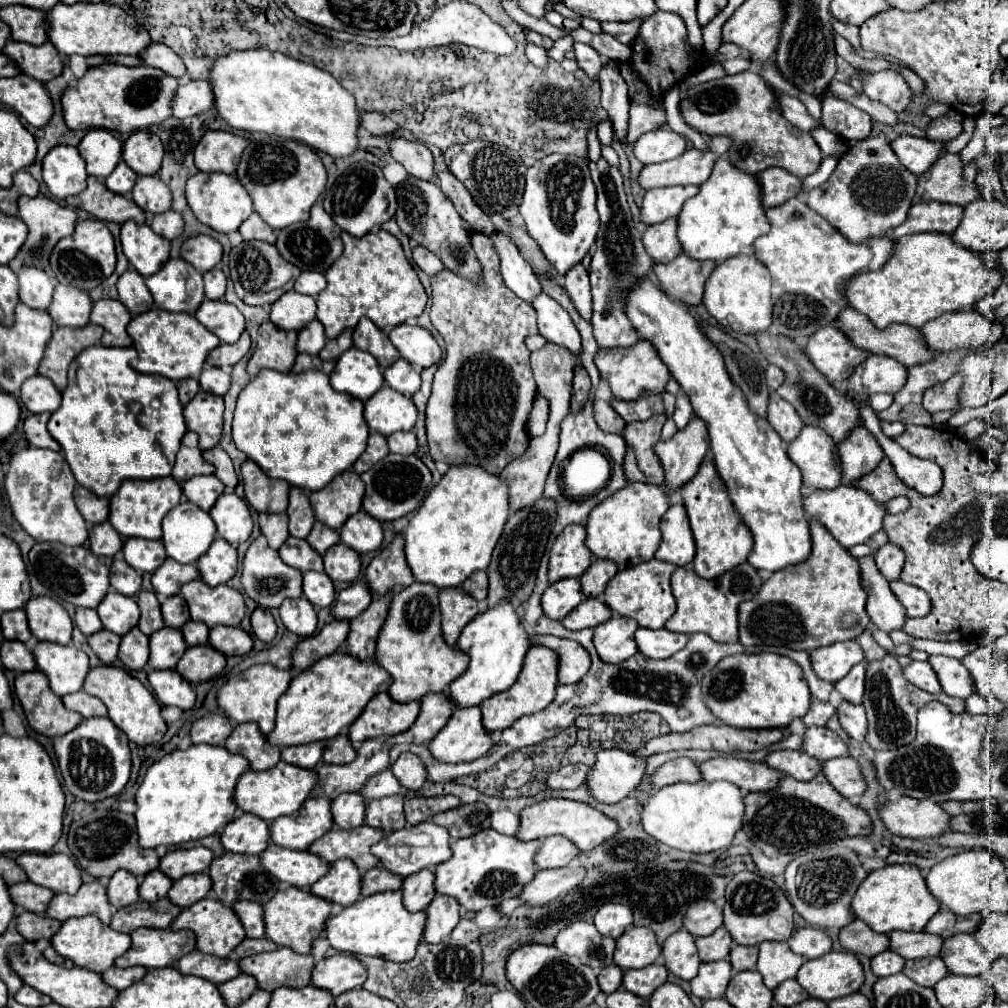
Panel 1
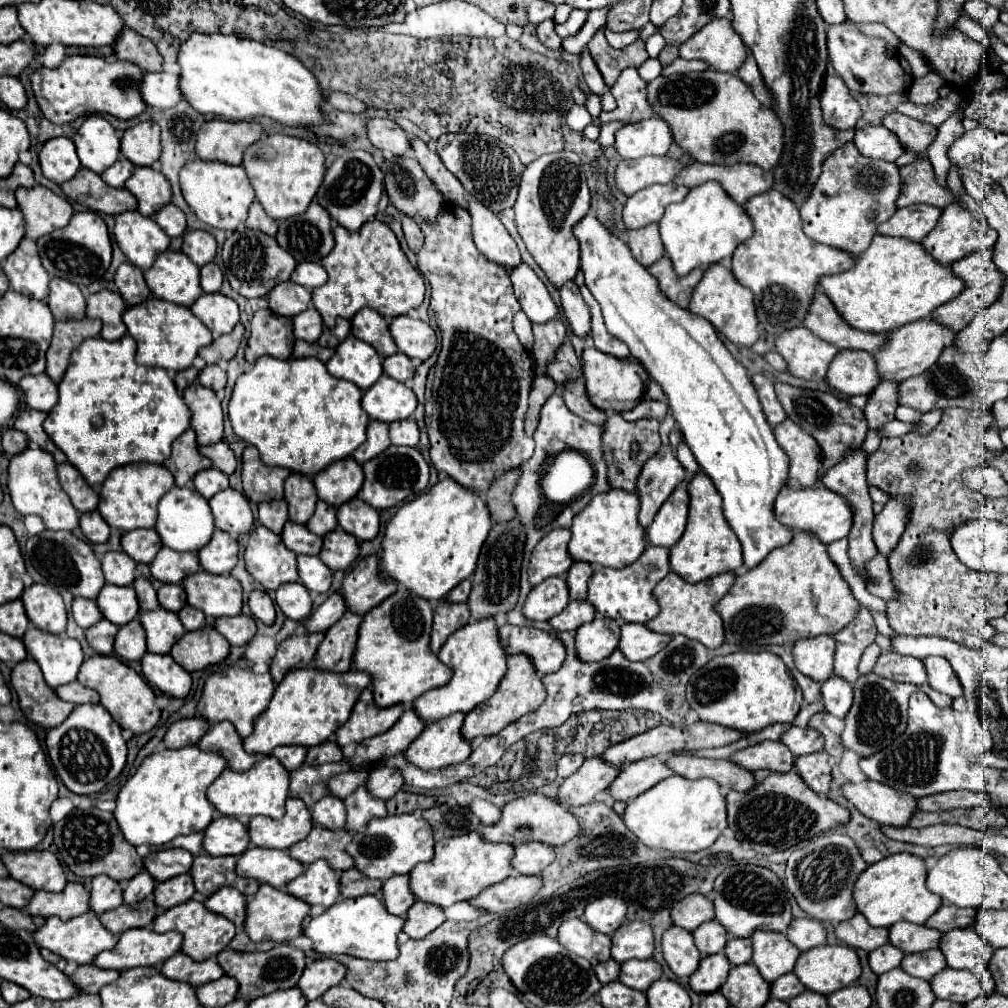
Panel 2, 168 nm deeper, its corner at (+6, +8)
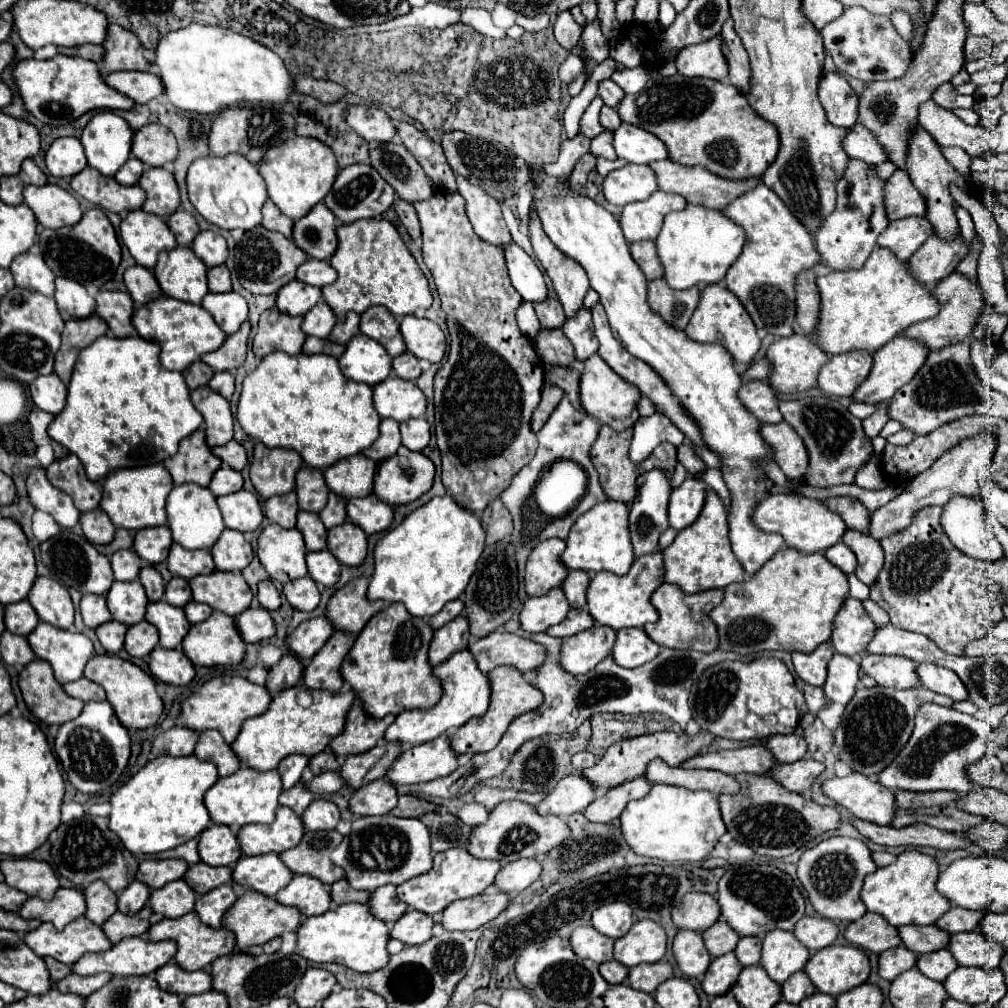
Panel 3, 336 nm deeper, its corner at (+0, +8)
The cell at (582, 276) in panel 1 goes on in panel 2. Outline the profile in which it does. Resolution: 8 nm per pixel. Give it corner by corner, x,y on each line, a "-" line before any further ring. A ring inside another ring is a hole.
575,281
563,285
561,305
563,305
563,313
565,313
567,321
569,321
571,333
581,337
581,339
587,339
589,331
591,331
591,315
589,315
589,307
583,301

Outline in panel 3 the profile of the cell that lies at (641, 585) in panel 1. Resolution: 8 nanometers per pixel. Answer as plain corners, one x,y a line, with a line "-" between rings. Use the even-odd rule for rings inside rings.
667,529
659,539
659,549
651,555
637,557
629,569
627,575
615,575
615,573
597,573
587,589
587,609
595,617
599,625
609,625
613,629
625,629
625,627
643,627
645,623
655,623
659,613
651,605
649,597
651,593
663,583
663,551
673,543
677,531

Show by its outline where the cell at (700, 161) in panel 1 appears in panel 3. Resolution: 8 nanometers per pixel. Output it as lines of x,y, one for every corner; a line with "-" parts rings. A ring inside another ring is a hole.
627,163
625,167
611,171
603,183
603,195
607,201
619,207
625,207
633,201
643,201
653,191
657,191
657,185
655,173
651,173
649,165

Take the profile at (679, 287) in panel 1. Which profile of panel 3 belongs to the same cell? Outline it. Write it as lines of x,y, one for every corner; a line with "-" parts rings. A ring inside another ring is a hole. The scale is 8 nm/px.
663,277
649,281
649,291
647,291
647,301
651,305
653,311
661,313
661,317
677,327
677,329
685,329
685,325
689,323
697,301
699,301
699,285
695,285
695,289
685,289
685,291
675,291
667,285
667,281
663,281

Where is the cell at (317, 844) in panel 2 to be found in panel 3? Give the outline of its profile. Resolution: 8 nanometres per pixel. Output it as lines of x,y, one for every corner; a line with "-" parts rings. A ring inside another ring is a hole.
307,831
297,847
283,851
279,857
293,873
307,873
331,885
343,879
343,869
331,865
331,853
341,841
339,831

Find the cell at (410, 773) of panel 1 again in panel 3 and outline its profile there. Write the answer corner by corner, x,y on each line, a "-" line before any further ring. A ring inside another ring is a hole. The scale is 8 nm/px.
385,777
375,779
351,797
349,809
359,815
385,815
397,805
397,787
391,785

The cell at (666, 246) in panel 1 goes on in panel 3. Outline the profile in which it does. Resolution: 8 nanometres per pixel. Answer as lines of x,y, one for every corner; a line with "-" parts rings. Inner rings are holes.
637,241
635,245
631,245
631,255
649,281
663,275
663,265
659,265
659,257
653,241

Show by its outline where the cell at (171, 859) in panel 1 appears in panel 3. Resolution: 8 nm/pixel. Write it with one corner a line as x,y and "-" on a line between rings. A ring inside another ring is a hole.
145,859
139,865
137,879
149,885
151,889
159,889
169,881
181,879
187,867
189,865
183,859

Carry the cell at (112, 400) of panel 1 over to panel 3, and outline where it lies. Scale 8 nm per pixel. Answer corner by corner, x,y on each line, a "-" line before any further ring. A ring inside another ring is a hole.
103,335
99,337
93,345
89,345
87,349
83,349
77,357
77,363
75,363
75,371
73,371
73,377
71,377
71,383
69,383
69,393
67,393
67,405
65,409
51,421
51,425
47,427
49,431
49,437
57,443
61,443
63,447
69,449
69,453
77,455
79,461
83,463
85,467
85,473
91,481
103,481
111,471
115,469
121,469
121,467
143,467
143,465
153,465
153,463
163,463
165,459
173,457
177,453
177,445
183,437
187,437
189,433
193,433
201,423
203,423
203,417
201,413
193,407
191,403
191,397
189,397
189,389
183,381
183,375
179,371
169,371
169,369
163,369
159,359
159,345
155,345
153,341
145,341
141,337
125,337
125,339
117,339
117,337
109,337
109,335

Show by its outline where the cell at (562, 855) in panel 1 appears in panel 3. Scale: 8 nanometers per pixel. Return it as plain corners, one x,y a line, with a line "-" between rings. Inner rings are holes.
523,857
519,861
507,863
497,873
495,885
497,885
499,891
517,895
519,891
527,889
535,879
539,879
539,875
541,875
541,863
539,863
539,859
535,859
535,857
531,857
531,859

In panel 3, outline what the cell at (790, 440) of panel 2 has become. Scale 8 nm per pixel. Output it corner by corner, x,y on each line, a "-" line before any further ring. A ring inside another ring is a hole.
785,421
777,425
761,425
761,435
763,439
775,449
775,463
785,471
789,479
793,481
803,481
805,471
807,471
807,447
803,445
803,439
791,425

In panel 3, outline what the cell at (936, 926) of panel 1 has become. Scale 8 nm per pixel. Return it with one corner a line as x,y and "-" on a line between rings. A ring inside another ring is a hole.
951,907
945,915
941,915
937,919
937,927
945,929
947,933
961,933
961,931
973,931
979,927
981,919
983,919
983,911
969,911
963,907

